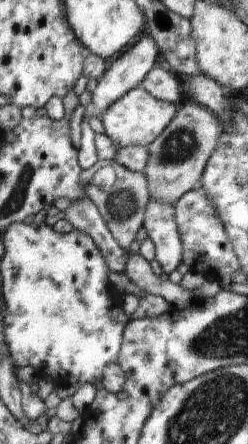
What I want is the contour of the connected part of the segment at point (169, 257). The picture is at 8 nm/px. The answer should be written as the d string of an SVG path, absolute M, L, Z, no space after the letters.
M150 198L144 212L143 226L155 245L155 260L159 262L163 276L171 274L182 263L183 256L175 208Z

